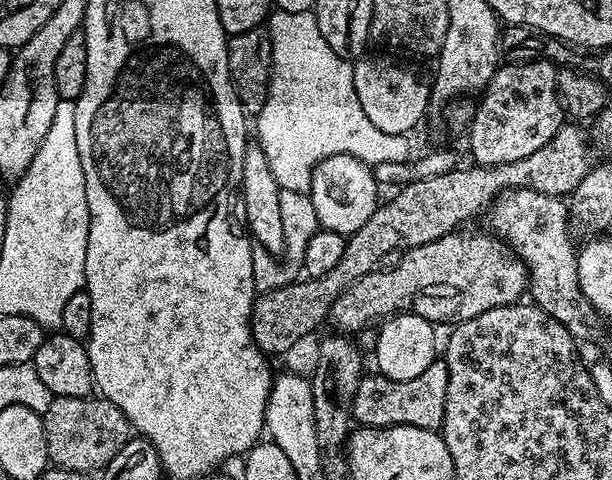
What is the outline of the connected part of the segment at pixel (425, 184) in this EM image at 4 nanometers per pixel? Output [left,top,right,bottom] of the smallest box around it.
[248,123,590,355]

